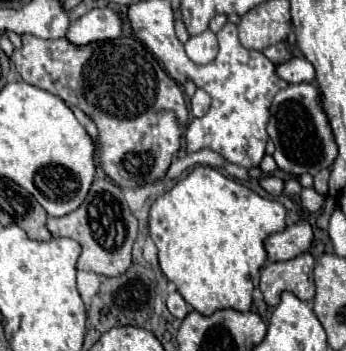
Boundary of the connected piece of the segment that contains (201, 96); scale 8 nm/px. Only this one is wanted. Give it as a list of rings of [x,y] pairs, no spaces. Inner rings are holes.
[[[198,89],[198,91],[194,93],[194,97],[190,99],[192,115],[194,115],[194,117],[202,117],[202,115],[208,111],[208,107],[210,107],[210,95],[208,95],[206,91]]]

